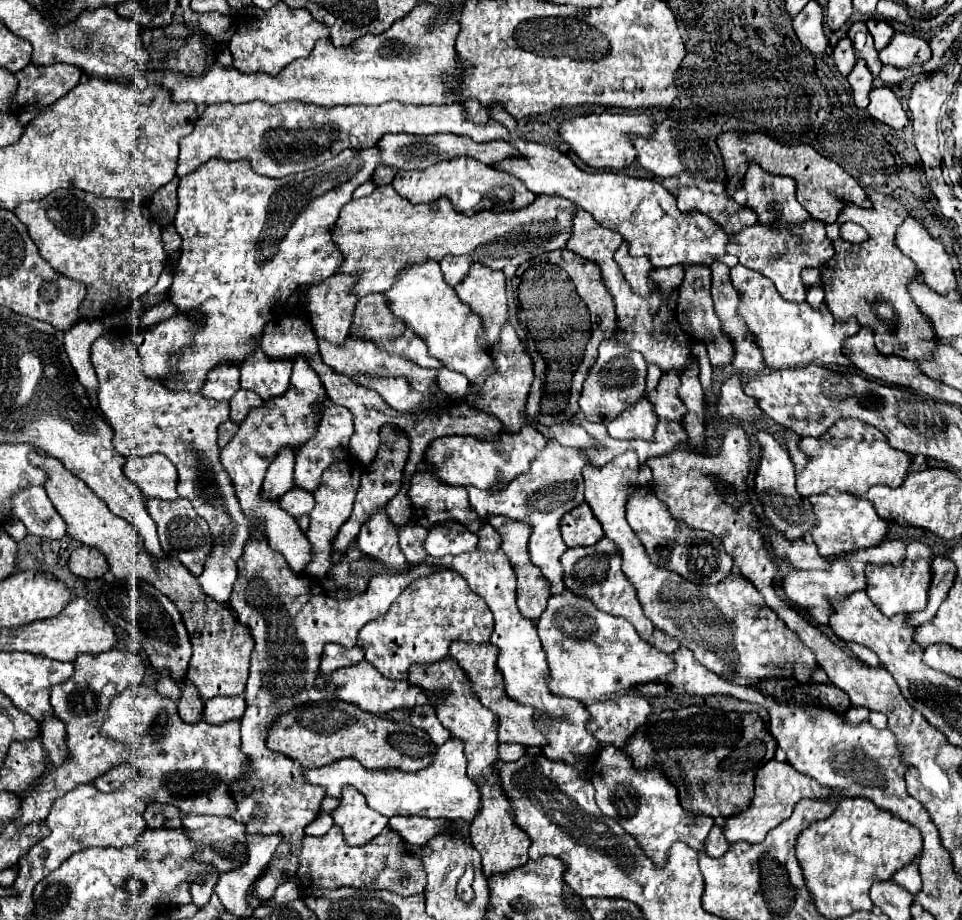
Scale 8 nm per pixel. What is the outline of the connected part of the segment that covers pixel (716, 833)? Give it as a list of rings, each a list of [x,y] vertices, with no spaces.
[[[716,824],[712,830],[710,830],[710,834],[708,834],[708,838],[706,838],[706,844],[704,844],[704,850],[706,850],[706,854],[710,856],[710,858],[720,858],[726,850],[728,850],[728,842],[726,842],[726,838],[722,836],[722,830],[720,830],[720,826]]]

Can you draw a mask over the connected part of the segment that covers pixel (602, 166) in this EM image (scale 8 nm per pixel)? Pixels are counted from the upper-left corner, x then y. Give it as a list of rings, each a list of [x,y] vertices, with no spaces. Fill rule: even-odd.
[[[590,114],[590,116],[576,116],[566,120],[558,128],[558,136],[578,154],[582,162],[598,170],[622,170],[636,160],[636,150],[632,142],[626,138],[628,132],[638,132],[642,136],[652,134],[652,118],[648,114]]]

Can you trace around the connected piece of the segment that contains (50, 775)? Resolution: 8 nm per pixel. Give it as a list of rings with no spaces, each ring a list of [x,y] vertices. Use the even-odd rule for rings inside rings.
[[[110,650],[96,656],[94,654],[76,656],[74,674],[66,682],[56,684],[50,692],[50,704],[54,708],[54,716],[66,724],[68,758],[54,770],[48,770],[34,784],[34,794],[26,792],[22,796],[22,806],[20,806],[22,812],[14,820],[16,826],[24,828],[30,824],[42,824],[56,798],[64,796],[68,790],[72,790],[78,784],[94,782],[100,774],[104,774],[112,766],[128,764],[128,748],[116,740],[102,738],[100,724],[118,690],[124,690],[126,686],[132,684],[140,684],[144,678],[144,670],[146,666],[142,664],[142,660],[136,654],[124,650]]]

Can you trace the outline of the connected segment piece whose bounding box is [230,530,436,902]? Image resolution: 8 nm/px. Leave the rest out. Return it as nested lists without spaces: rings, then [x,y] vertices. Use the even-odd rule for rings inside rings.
[[[250,530],[248,546],[238,562],[238,580],[230,598],[232,610],[238,614],[238,620],[250,628],[254,638],[250,658],[252,672],[244,690],[246,710],[240,722],[240,750],[248,758],[250,778],[244,778],[244,782],[236,786],[236,814],[230,814],[230,818],[244,824],[246,834],[280,834],[284,842],[292,842],[292,858],[288,858],[288,862],[272,858],[264,874],[254,880],[252,894],[260,902],[268,902],[278,886],[294,878],[304,828],[316,818],[320,812],[320,800],[324,798],[324,788],[308,784],[302,776],[302,766],[296,760],[268,750],[266,738],[268,730],[272,730],[272,722],[276,722],[284,710],[292,710],[292,706],[300,706],[310,700],[310,692],[314,690],[314,682],[318,678],[322,648],[328,642],[336,642],[344,648],[356,646],[356,636],[366,622],[382,616],[412,580],[432,572],[436,570],[430,566],[420,566],[410,574],[380,574],[370,578],[368,590],[360,596],[350,600],[326,600],[326,592],[316,578],[290,570],[284,556],[276,554],[264,538]],[[240,790],[244,790],[244,794],[240,794]],[[284,870],[288,870],[288,878],[284,878]]]

